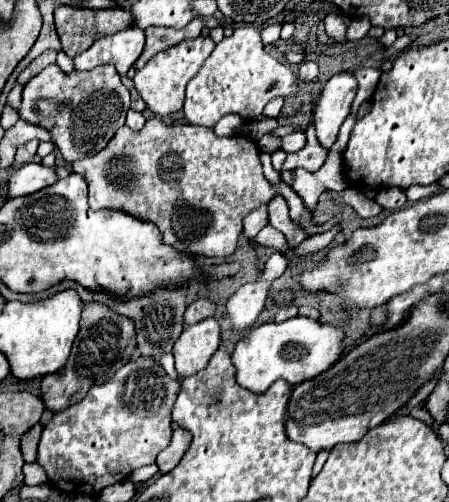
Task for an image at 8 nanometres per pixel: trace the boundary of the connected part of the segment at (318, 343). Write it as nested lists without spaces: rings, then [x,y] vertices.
[[[290,318],[286,322],[266,322],[246,330],[232,352],[232,364],[236,366],[236,380],[254,392],[268,390],[276,380],[286,380],[292,386],[308,378],[314,378],[338,362],[342,354],[344,332],[330,324],[322,324],[310,318]]]

